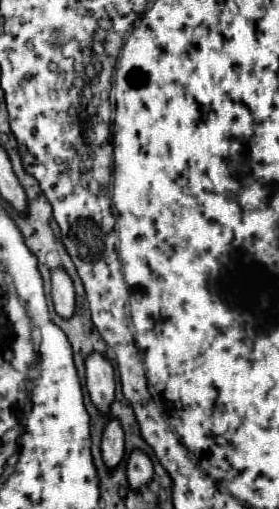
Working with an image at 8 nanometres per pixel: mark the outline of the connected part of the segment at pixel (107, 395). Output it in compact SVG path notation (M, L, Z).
M90 352L84 360L86 366L86 388L92 402L100 412L108 412L114 400L114 374L110 362L100 352Z

